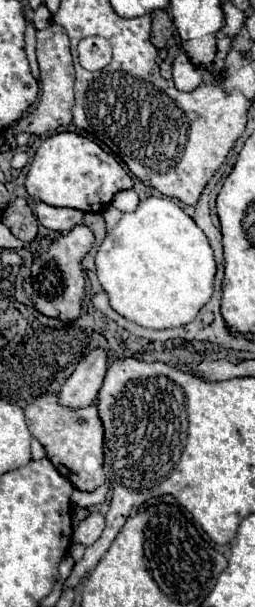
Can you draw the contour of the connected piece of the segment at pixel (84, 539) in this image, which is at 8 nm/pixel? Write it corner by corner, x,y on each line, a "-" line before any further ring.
90,513
76,529
74,529
74,535
72,535
72,543
79,543
84,547
90,547
100,535
102,535
102,529
104,529
104,515
100,513

